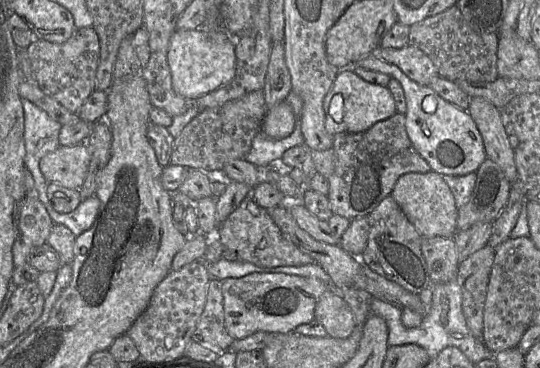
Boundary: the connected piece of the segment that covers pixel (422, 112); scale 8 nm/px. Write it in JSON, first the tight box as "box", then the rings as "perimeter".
{"box":[350,54,487,176],"perimeter":[[[373,54],[355,62],[350,69],[362,67],[389,75],[401,84],[405,100],[405,128],[416,151],[441,175],[461,176],[476,172],[487,158],[482,136],[467,110],[462,110],[440,97],[430,86],[420,85],[407,77],[396,65]]]}

